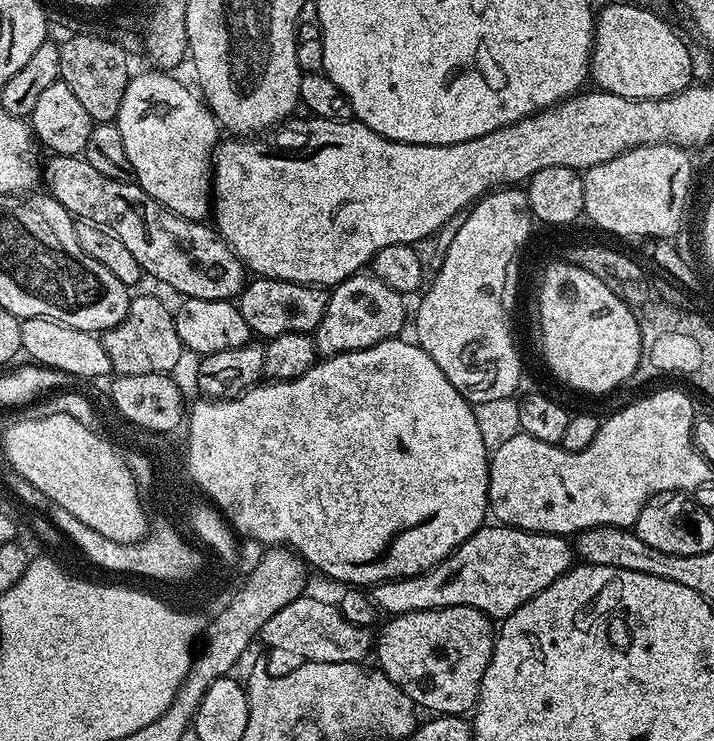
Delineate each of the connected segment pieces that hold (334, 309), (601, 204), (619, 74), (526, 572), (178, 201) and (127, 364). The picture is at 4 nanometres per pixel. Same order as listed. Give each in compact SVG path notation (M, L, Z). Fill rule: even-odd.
M371 274L346 278L328 292L326 314L322 314L322 322L318 322L314 333L317 353L327 358L343 352L357 352L383 340L397 339L404 328L404 300L401 293Z
M644 144L587 169L583 173L584 216L612 236L672 232L684 202L685 184L694 181L688 156L679 144Z
M608 4L596 12L596 34L590 65L590 80L599 91L631 100L661 100L678 94L693 83L692 52L684 40L659 16L636 4Z
M499 522L493 523L493 525L493 528L491 528L491 526L479 528L470 538L466 538L466 542L462 542L462 546L455 548L445 560L438 562L430 570L426 570L417 576L407 576L401 580L387 580L386 582L375 585L375 587L371 589L370 595L377 609L379 609L381 613L388 612L387 615L393 617L401 616L402 614L410 614L418 610L434 610L435 608L445 608L446 606L470 606L471 608L478 609L480 612L485 612L490 618L503 618L510 614L514 614L514 610L518 610L520 606L533 600L538 593L542 590L546 590L546 586L550 586L550 582L554 582L561 574L573 567L574 548L565 537L552 536L548 532L527 532L521 528L509 528Z
M164 70L140 72L129 79L126 94L122 94L122 106L118 106L115 124L118 134L122 134L122 143L130 158L132 175L150 198L154 198L166 210L178 214L187 220L203 221L204 215L209 215L214 202L212 173L216 149L222 140L222 129L216 123L216 115L195 91L191 92L180 80L175 80L172 74Z
M133 295L128 301L126 318L122 318L118 326L103 332L100 341L106 346L106 354L110 354L112 372L116 376L175 373L180 355L186 352L184 343L178 338L173 309L168 309L156 296Z

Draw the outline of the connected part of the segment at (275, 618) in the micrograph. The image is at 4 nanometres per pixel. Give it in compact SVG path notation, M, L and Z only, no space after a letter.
M311 594L299 596L294 602L282 606L278 614L274 614L262 626L259 639L265 640L276 652L285 652L288 656L297 656L303 662L350 662L363 661L364 655L374 648L374 636L362 626L354 626L354 622L346 622L342 618L339 607L335 603L327 604L324 600L315 600Z

